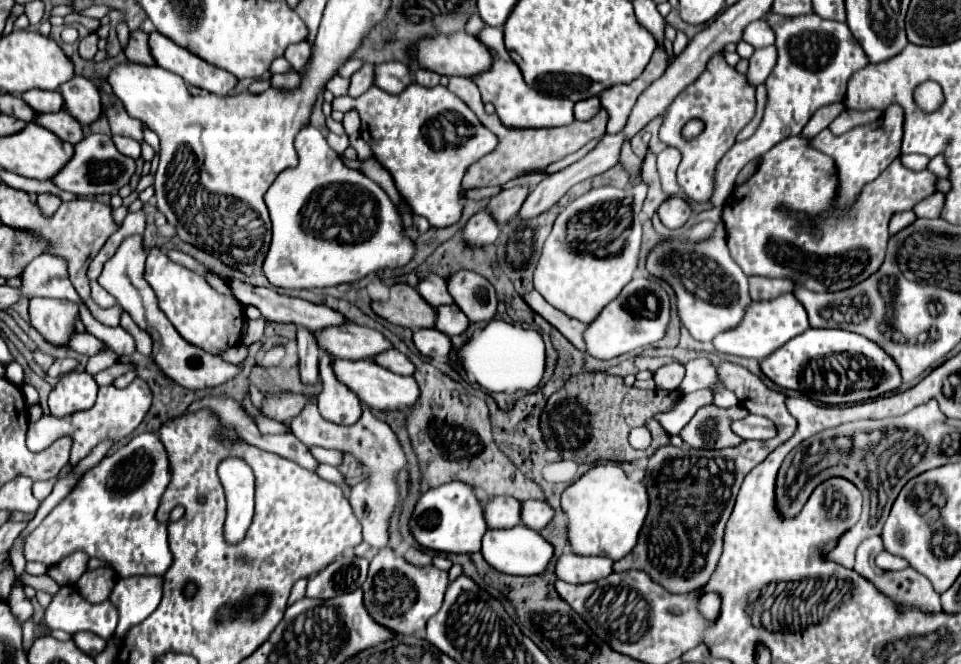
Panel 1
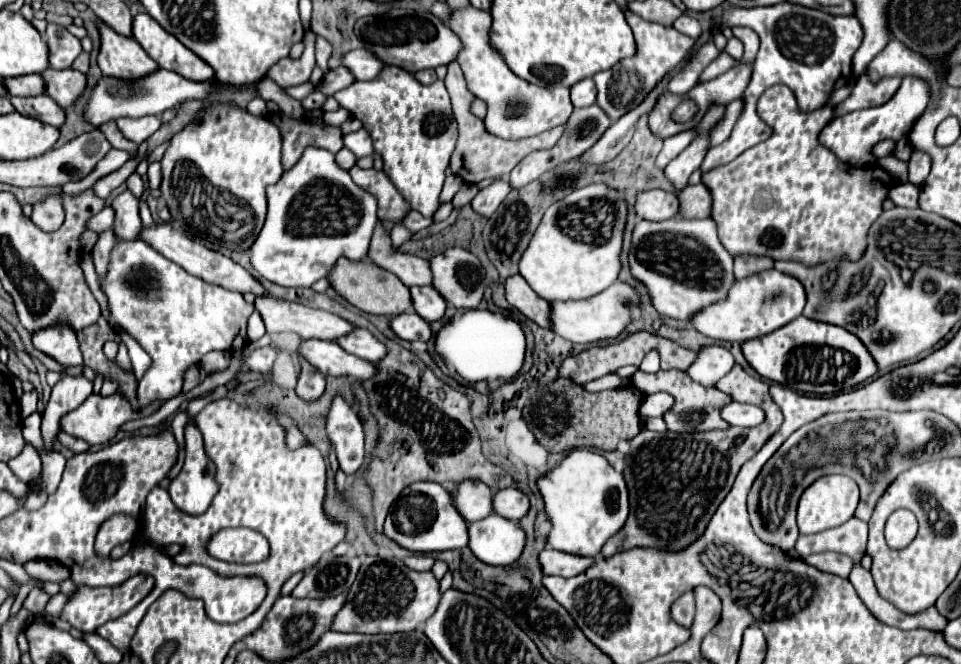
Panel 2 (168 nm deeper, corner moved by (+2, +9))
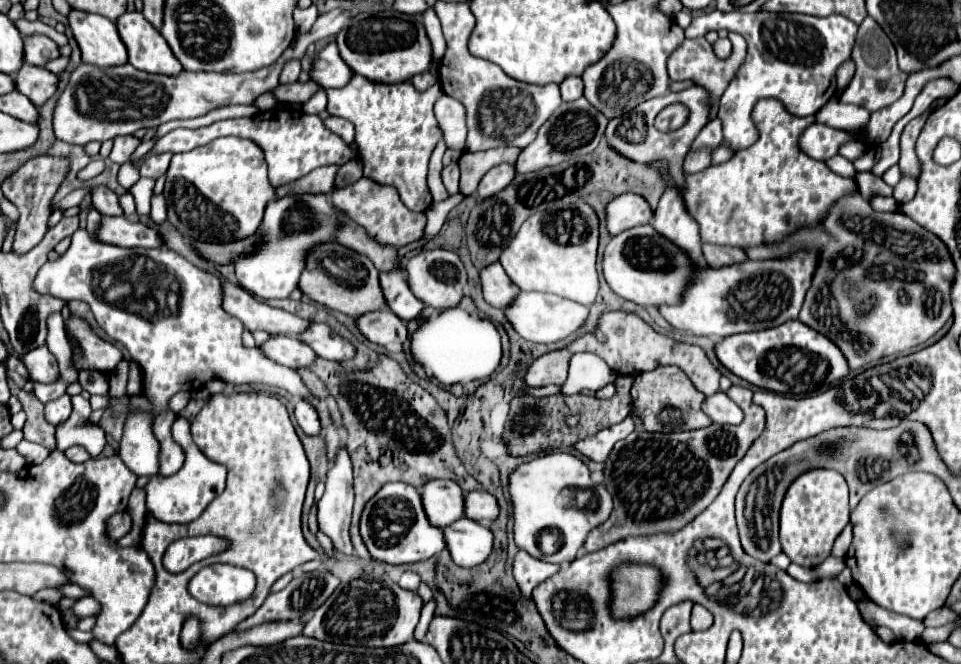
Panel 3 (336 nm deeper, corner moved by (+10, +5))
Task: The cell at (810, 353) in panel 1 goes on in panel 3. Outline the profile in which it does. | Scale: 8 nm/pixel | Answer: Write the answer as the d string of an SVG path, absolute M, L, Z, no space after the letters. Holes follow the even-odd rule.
M798 319L768 331L730 335L716 343L714 351L718 361L736 377L782 395L816 395L848 375L848 361L840 349Z

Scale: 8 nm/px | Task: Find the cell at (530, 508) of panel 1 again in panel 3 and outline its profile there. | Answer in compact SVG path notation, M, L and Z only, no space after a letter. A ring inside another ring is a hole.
M486 491L464 493L464 517L488 525L498 517L498 503Z

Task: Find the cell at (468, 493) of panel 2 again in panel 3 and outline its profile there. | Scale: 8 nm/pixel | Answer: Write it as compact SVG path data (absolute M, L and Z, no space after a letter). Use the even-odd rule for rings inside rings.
M432 479L420 491L424 513L434 527L446 527L464 517L464 493L454 481Z

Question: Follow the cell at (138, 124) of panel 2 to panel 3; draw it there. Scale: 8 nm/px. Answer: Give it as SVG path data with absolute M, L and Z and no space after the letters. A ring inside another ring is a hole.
M126 135L126 137L116 137L114 139L114 149L110 153L110 161L118 163L118 165L124 165L130 161L130 155L134 153L134 149L140 145L140 141L132 135Z

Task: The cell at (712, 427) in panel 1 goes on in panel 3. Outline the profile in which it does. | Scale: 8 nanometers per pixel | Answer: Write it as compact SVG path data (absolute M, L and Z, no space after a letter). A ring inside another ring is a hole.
M658 367L654 371L636 375L630 395L634 401L634 415L640 417L642 427L646 431L662 431L662 433L692 431L708 427L712 423L710 417L700 409L704 395L696 391L696 387L678 367Z

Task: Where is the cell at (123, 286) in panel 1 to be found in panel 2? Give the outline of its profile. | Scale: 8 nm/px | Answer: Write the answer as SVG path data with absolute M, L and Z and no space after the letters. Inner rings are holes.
M132 191L120 193L114 201L112 207L116 211L116 221L114 221L114 235L118 241L138 241L140 239L140 215L138 215L138 197Z

